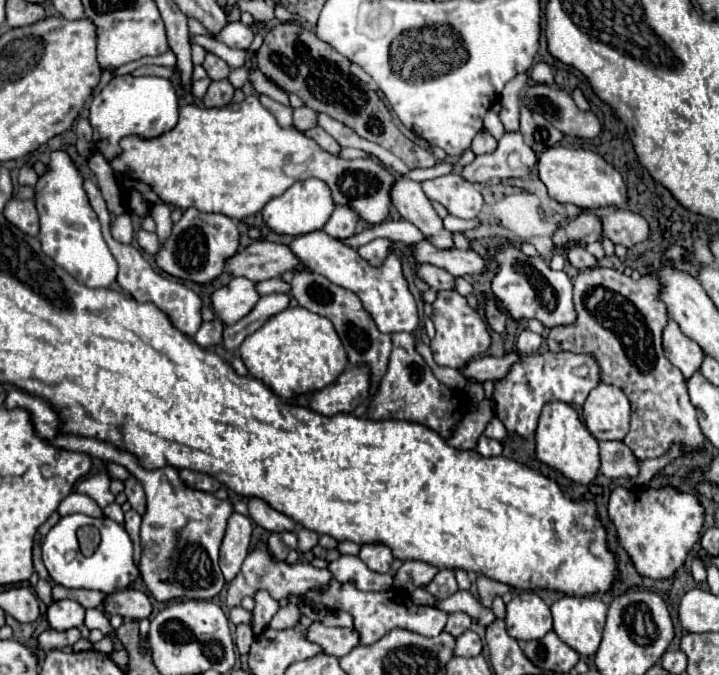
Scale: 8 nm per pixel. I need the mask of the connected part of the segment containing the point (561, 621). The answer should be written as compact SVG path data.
M563 596L551 606L553 614L553 632L575 652L581 656L591 656L597 652L601 644L601 632L605 626L605 612L607 606L599 598L589 598L589 596Z

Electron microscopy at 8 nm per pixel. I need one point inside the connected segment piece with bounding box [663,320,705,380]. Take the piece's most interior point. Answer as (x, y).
(681, 351)

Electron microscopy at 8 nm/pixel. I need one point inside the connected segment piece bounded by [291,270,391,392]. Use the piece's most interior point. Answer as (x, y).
(364, 343)

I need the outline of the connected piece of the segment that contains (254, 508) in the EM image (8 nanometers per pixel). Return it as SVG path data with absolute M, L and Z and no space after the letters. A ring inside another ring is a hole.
M259 498L249 500L249 516L253 518L255 524L259 524L261 528L265 528L269 532L273 532L273 530L295 532L297 530L297 524L289 516L273 510L267 502L263 502Z

